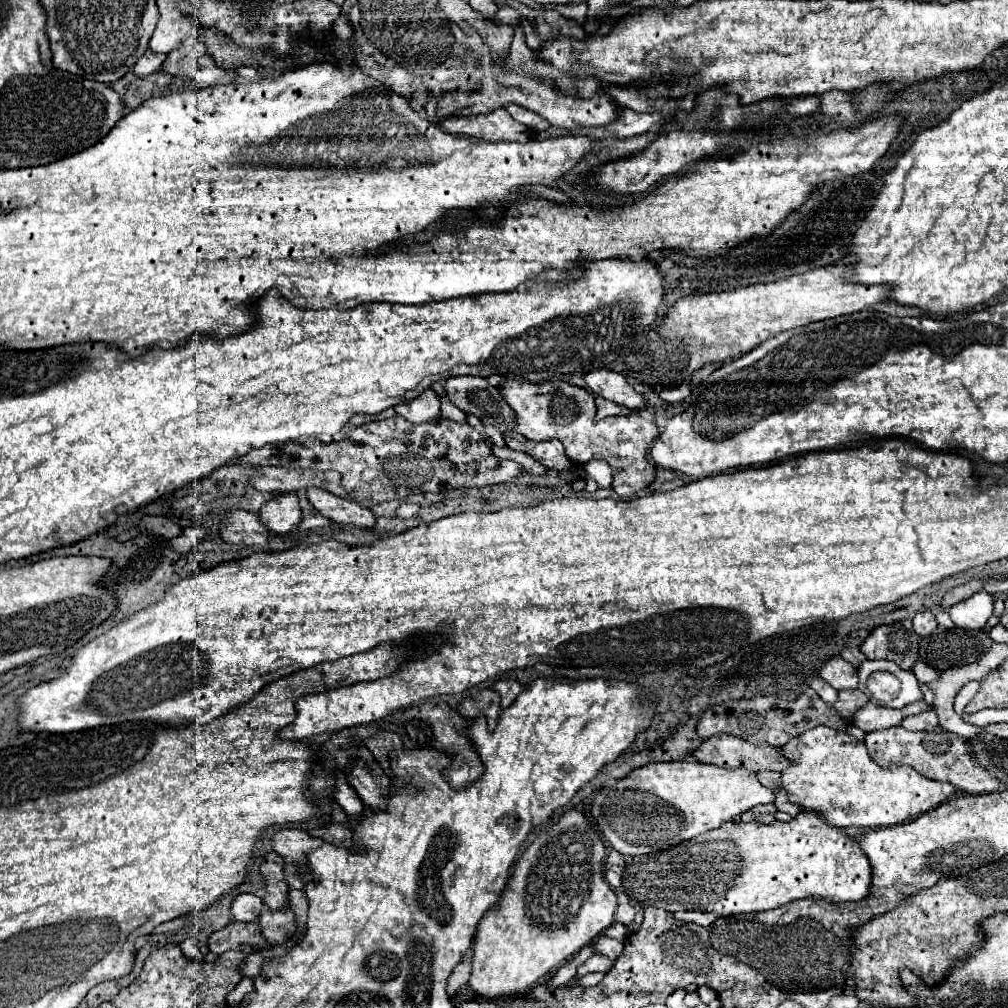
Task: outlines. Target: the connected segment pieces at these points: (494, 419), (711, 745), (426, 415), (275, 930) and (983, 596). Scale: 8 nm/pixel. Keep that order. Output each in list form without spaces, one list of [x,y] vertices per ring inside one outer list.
[[[447,377],[443,387],[449,401],[461,411],[483,419],[487,425],[495,425],[501,433],[515,429],[515,413],[509,409],[509,405],[505,405],[499,389],[493,387],[485,377]]]
[[[717,735],[703,741],[695,751],[693,757],[699,763],[711,763],[725,769],[771,769],[771,771],[783,771],[789,767],[789,761],[771,745],[763,743],[749,743],[741,737],[733,735]]]
[[[425,389],[413,401],[405,401],[395,407],[397,415],[405,417],[411,423],[425,423],[439,415],[439,397],[433,389]]]
[[[265,909],[259,917],[259,927],[263,937],[275,945],[275,943],[283,943],[287,939],[287,933],[295,929],[293,925],[293,911],[291,909],[279,909],[279,911],[269,911]]]
[[[985,591],[971,595],[969,599],[949,607],[949,615],[957,627],[983,629],[987,619],[993,615],[993,597]]]

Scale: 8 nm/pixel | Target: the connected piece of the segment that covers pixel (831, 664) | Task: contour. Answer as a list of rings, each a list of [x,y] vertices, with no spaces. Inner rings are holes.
[[[831,657],[819,671],[819,677],[833,685],[837,691],[841,689],[857,689],[857,669],[849,665],[843,657]]]

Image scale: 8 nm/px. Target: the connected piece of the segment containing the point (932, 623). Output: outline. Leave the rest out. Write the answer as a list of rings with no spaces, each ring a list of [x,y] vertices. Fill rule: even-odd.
[[[921,611],[913,617],[913,629],[917,631],[917,635],[925,637],[929,635],[933,629],[937,627],[937,621],[935,621],[935,613],[933,611]]]

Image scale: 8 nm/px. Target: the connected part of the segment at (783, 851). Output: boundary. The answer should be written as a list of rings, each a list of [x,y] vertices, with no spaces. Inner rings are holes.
[[[801,811],[789,823],[775,821],[773,825],[759,825],[727,821],[719,829],[697,835],[669,849],[633,857],[627,863],[621,879],[621,891],[643,909],[659,907],[665,911],[705,911],[717,915],[737,915],[775,909],[779,905],[807,897],[831,903],[861,901],[869,895],[871,867],[861,847],[855,841],[847,839],[841,829],[827,825],[813,811]]]

